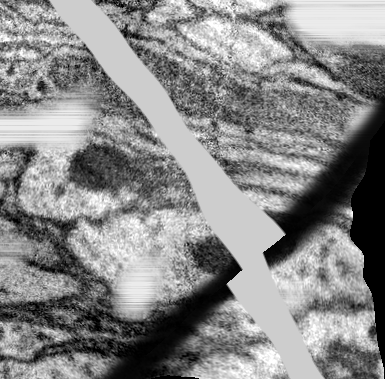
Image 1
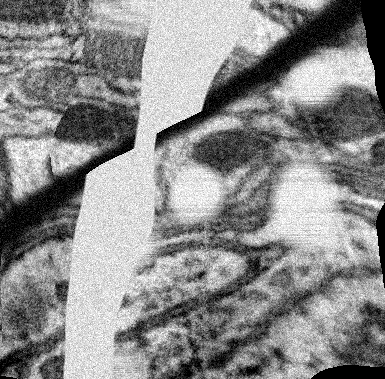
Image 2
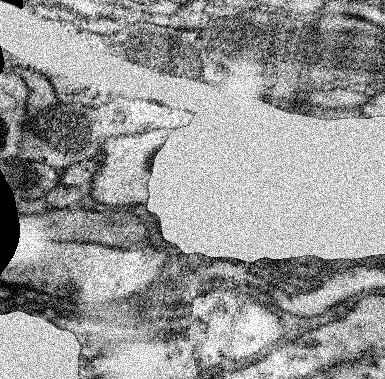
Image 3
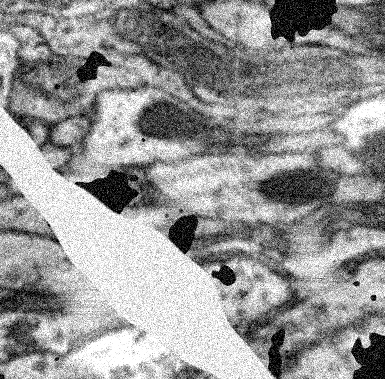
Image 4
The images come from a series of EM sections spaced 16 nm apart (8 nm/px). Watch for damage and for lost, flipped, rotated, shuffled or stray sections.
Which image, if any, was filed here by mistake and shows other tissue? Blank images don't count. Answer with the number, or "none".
none

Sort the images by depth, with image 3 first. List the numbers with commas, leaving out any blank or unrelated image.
3, 4, 2, 1

